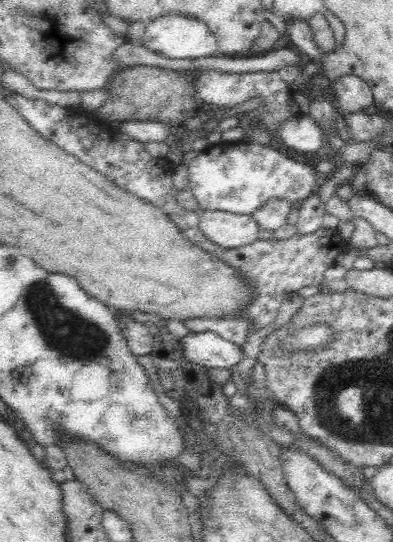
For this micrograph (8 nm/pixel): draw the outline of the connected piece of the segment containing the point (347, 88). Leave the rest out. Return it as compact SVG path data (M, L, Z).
M346 74L332 83L334 95L339 99L339 109L343 114L361 111L374 103L371 87L360 77Z

